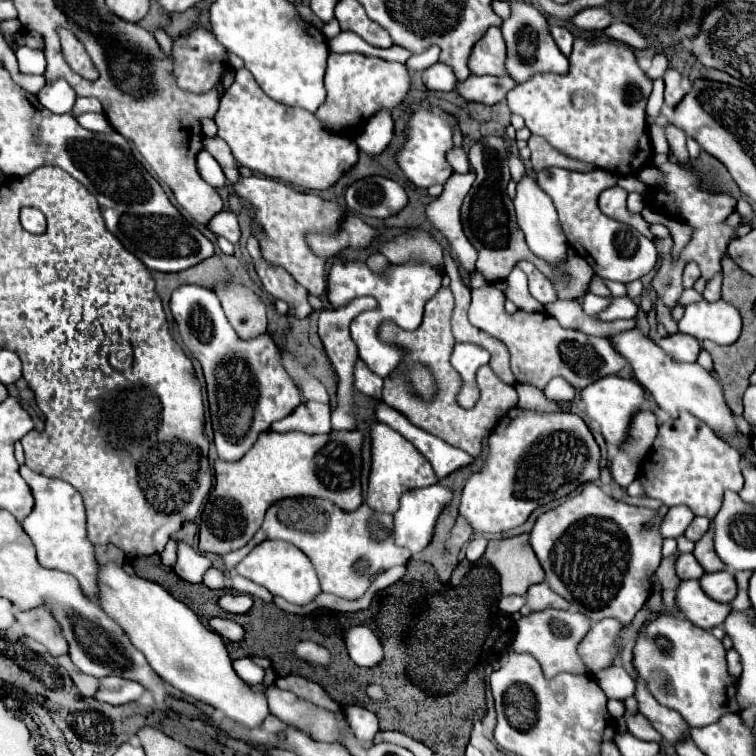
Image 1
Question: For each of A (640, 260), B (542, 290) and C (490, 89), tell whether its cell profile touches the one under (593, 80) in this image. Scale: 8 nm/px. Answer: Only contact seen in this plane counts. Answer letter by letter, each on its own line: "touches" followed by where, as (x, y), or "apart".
A: touches (608, 170)
B: apart
C: touches (510, 90)

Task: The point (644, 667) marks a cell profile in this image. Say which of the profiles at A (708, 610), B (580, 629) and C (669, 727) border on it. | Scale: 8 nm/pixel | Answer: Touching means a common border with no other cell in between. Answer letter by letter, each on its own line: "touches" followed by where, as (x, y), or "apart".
A: touches (694, 623)
B: apart
C: touches (664, 705)

